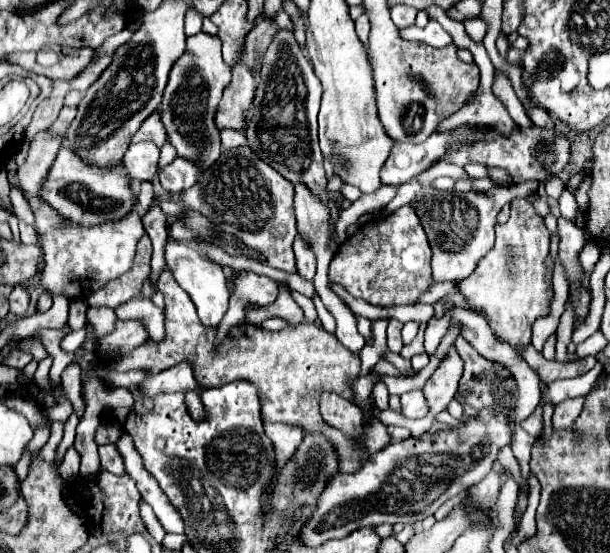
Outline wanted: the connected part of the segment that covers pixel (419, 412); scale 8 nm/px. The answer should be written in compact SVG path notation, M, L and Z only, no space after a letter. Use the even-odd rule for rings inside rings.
M411 390L401 394L403 404L403 416L407 418L425 418L425 412L429 412L429 404L425 404L423 390Z

